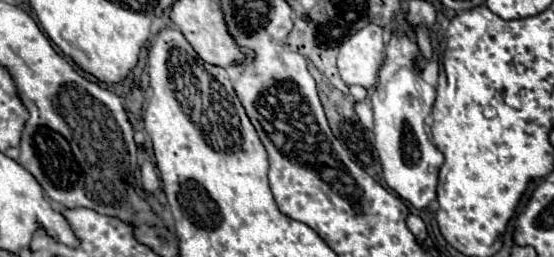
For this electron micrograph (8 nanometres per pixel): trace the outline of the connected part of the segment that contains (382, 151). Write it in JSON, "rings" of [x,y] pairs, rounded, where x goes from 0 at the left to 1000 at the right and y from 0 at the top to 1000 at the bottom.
{"rings":[[[711,128],[697,183],[697,237],[682,284],[682,331],[668,385],[675,424],[675,572],[682,580],[700,728],[744,805],[769,813],[773,790],[787,774],[791,658],[801,611],[765,510],[765,455],[780,432],[787,346],[765,323],[755,276],[744,268],[751,222],[755,183],[726,128]]]}

